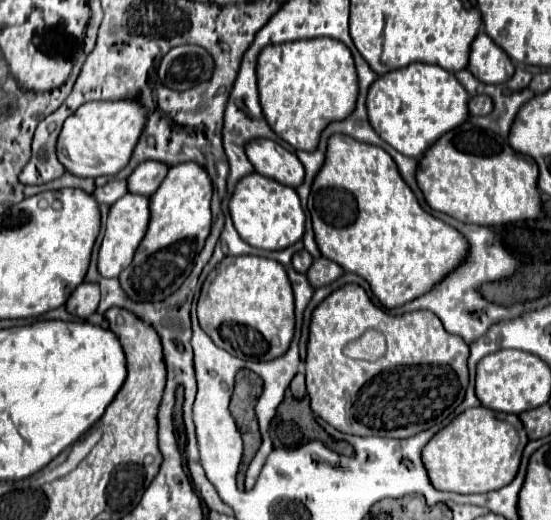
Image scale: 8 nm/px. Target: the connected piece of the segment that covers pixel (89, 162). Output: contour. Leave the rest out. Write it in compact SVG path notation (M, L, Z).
M89 101L63 123L57 139L57 157L75 177L117 175L131 159L133 147L145 127L145 109L133 101Z

